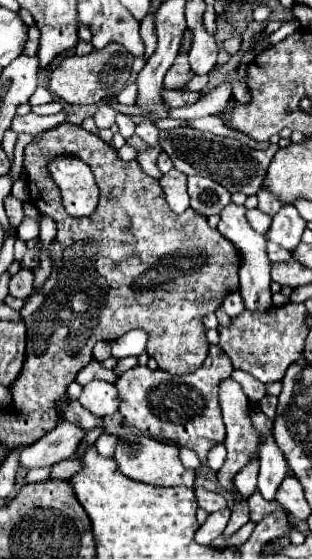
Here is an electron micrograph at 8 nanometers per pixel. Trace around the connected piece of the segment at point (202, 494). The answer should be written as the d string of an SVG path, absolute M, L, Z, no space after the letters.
M194 487L194 493L196 493L196 501L198 501L198 507L212 513L212 511L220 511L224 509L228 503L226 499L220 495L220 493L212 493L204 487Z

